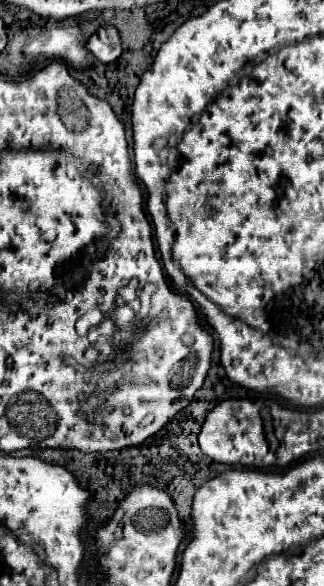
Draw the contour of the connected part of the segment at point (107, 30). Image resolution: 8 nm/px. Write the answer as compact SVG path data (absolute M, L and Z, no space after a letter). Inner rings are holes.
M105 24L101 26L89 40L87 40L87 50L101 62L113 62L121 56L121 40L119 32L115 26Z

